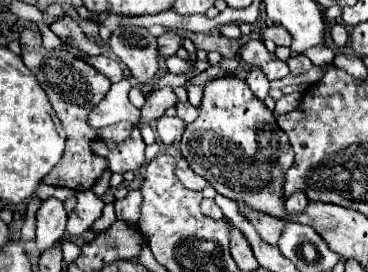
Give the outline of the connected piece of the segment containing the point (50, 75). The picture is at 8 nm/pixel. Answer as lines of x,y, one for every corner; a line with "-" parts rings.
26,28
20,34
20,46
22,46
22,60
30,68
30,72
38,78
40,86
48,94
48,100
52,108
56,110
56,116
60,118
64,130
66,130
66,150
62,160
52,168
52,172
44,178
44,184
52,186
66,186
72,190
90,190
94,182
102,176
102,172
108,168
108,160
102,156
96,156
88,142
94,138
106,138
110,148
116,148
118,142
128,138
132,130
132,122
118,122
106,128
92,128
88,124
88,116
94,110
94,106
106,96
110,88
110,80
96,72
88,62
82,58
76,58
64,50
46,50
40,40
38,28

